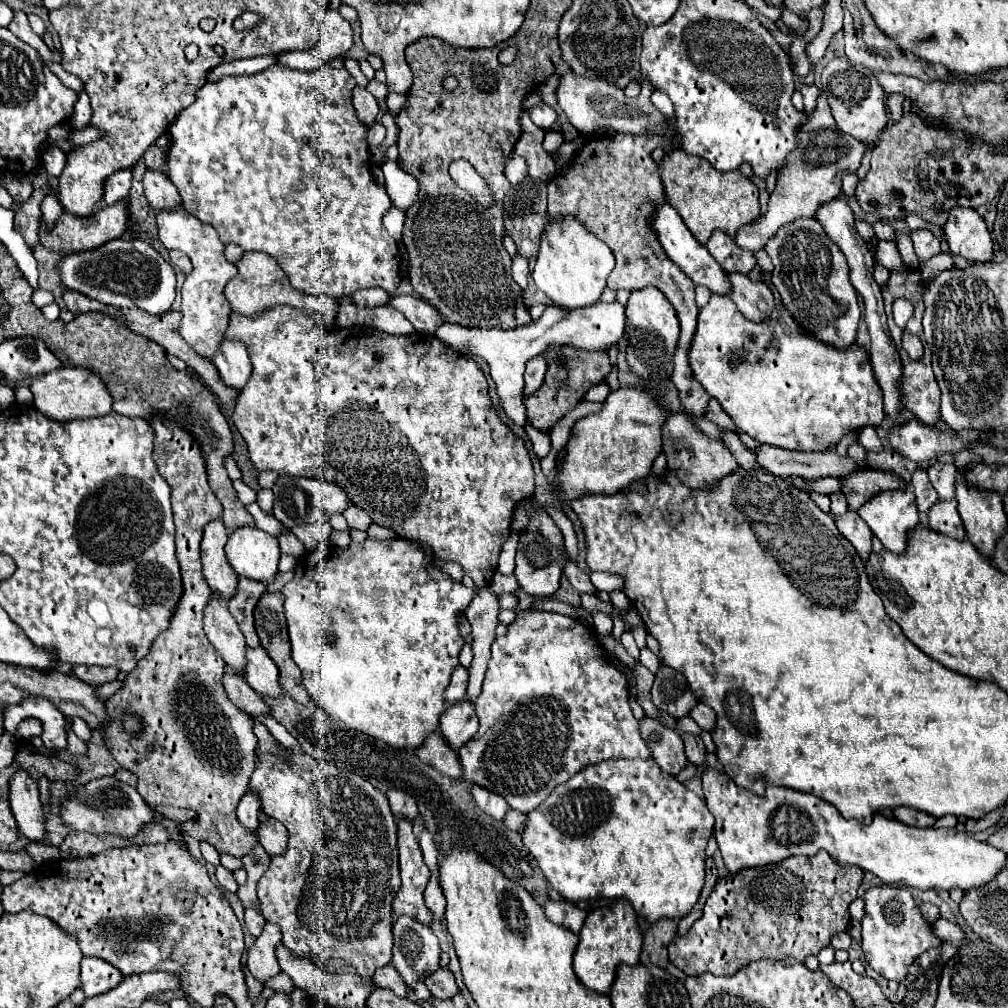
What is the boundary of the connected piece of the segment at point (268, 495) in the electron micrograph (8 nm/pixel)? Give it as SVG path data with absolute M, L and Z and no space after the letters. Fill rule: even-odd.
M261 489L257 495L257 503L263 507L265 513L273 515L273 493L269 489Z

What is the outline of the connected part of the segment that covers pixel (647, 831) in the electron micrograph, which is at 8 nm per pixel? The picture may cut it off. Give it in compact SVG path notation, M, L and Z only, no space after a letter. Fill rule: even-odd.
M611 759L611 761L603 761L599 765L589 765L587 769L583 769L583 773L577 773L567 783L557 785L555 791L551 793L551 797L547 797L543 801L543 805L539 805L535 811L531 811L527 815L527 819L529 819L527 827L521 835L523 843L527 845L531 855L537 859L549 885L567 901L573 901L573 903L595 901L597 897L627 899L627 901L631 901L637 915L641 915L649 923L655 923L659 919L673 919L673 921L683 919L693 909L695 901L699 899L699 893L701 893L703 881L705 881L705 859L707 859L705 847L707 847L709 837L713 835L713 817L711 817L707 805L693 791L689 791L679 781L675 781L673 775L661 771L653 759L647 759L647 761L643 761L643 759Z

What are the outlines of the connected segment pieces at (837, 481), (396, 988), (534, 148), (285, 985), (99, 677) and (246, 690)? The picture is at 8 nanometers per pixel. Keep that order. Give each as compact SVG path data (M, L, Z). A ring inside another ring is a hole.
M825 477L814 481L808 481L806 479L791 479L791 483L793 483L795 487L801 487L803 490L814 490L821 494L830 495L831 493L840 491L844 479L845 477Z
M385 965L383 971L379 969L377 975L373 977L375 985L379 985L381 989L391 989L395 995L399 997L407 997L407 987L405 987L405 981L401 981L401 977L397 975L397 969L393 965Z
M521 115L521 137L515 143L515 153L527 159L529 176L542 181L552 181L556 176L555 163L549 153L543 148L543 131L537 125L527 123L525 115Z
M283 972L269 979L265 985L272 988L275 992L284 992L288 995L295 989L291 978Z
M73 665L73 675L79 677L81 681L85 681L91 687L97 687L101 683L115 681L117 675L119 675L119 669L115 669L115 667L99 667L99 665L93 665L93 667Z
M225 673L223 675L223 685L225 691L229 695L229 699L247 715L255 717L255 715L267 715L271 717L271 709L267 709L267 703L261 699L259 693L255 693L247 681L243 681L239 675L235 673Z

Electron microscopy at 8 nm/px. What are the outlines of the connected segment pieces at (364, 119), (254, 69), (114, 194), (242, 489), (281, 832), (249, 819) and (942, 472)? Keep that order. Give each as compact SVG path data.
M355 87L353 89L353 107L355 107L355 113L357 113L357 119L363 127L371 127L375 125L375 117L379 113L379 105L375 101L375 97L367 91L367 89L361 89L361 87Z
M251 57L251 59L241 59L241 61L229 61L221 63L209 73L209 81L219 81L225 75L255 75L273 65L277 59L275 57Z
M121 169L121 171L115 171L111 177L107 177L105 181L105 187L103 187L103 201L107 205L113 205L121 199L125 199L129 195L129 189L131 189L131 181L133 181L133 175L131 175L131 169Z
M233 481L233 487L235 487L235 491L237 491L239 499L241 499L245 505L255 501L255 491L253 491L253 489L249 489L243 481Z
M271 819L271 821L267 821L259 827L259 843L263 845L263 849L271 857L279 855L279 853L285 853L287 841L289 841L289 833L287 833L283 823Z
M251 789L247 795L243 795L239 807L237 807L237 817L239 821L249 827L249 829L255 829L255 825L259 825L259 811L261 811L261 805L259 805L259 795L255 793L255 789Z
M933 463L927 467L929 481L935 487L939 499L955 499L955 485L957 485L957 469L949 463Z

